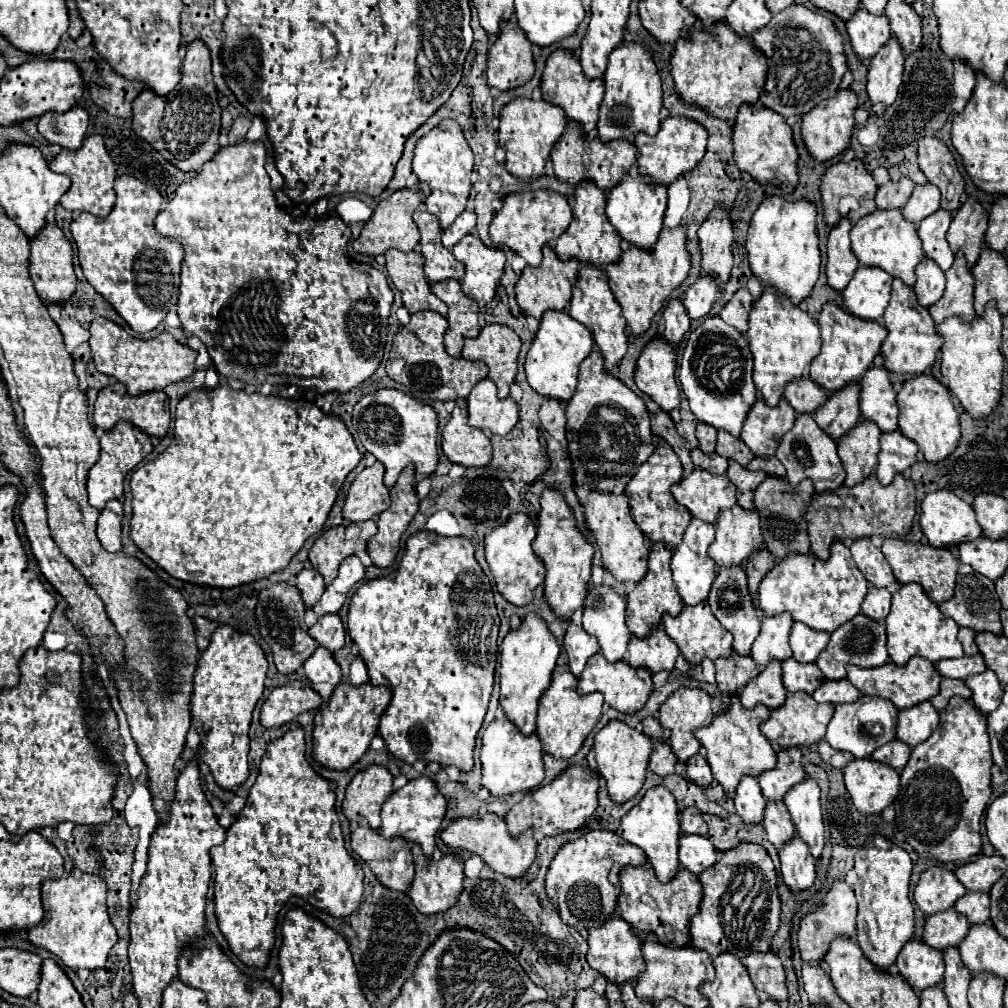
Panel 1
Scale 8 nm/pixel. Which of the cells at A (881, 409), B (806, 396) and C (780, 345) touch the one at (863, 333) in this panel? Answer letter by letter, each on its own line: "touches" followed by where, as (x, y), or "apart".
A: touches (865, 372)
B: touches (816, 383)
C: touches (819, 348)

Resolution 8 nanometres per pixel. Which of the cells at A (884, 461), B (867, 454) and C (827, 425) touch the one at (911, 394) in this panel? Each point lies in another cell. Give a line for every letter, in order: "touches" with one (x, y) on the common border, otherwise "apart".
A: touches (910, 438)
B: apart
C: apart

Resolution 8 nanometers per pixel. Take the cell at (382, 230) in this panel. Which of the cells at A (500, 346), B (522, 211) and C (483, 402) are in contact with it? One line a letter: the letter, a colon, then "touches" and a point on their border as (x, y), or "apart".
A: apart
B: apart
C: apart

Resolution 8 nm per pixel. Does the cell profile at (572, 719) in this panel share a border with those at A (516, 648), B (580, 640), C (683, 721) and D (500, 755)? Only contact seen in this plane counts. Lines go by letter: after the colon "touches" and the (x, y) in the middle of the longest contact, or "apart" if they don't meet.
A: touches (542, 696)
B: touches (571, 671)
C: apart
D: touches (540, 741)

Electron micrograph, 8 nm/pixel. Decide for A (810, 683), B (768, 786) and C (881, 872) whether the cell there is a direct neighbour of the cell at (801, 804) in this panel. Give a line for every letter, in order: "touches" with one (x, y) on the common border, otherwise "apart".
A: apart
B: touches (793, 786)
C: apart

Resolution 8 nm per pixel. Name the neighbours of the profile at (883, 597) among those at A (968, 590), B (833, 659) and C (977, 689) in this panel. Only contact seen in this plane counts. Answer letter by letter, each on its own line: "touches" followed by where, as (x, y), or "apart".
A: apart
B: touches (871, 617)
C: apart

